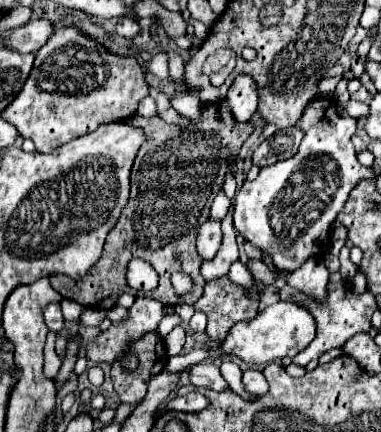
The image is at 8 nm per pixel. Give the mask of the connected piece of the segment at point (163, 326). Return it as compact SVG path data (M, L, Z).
M176 313L173 314L172 316L165 316L158 325L158 334L163 338L173 328L180 325L180 323L181 323L181 319Z

